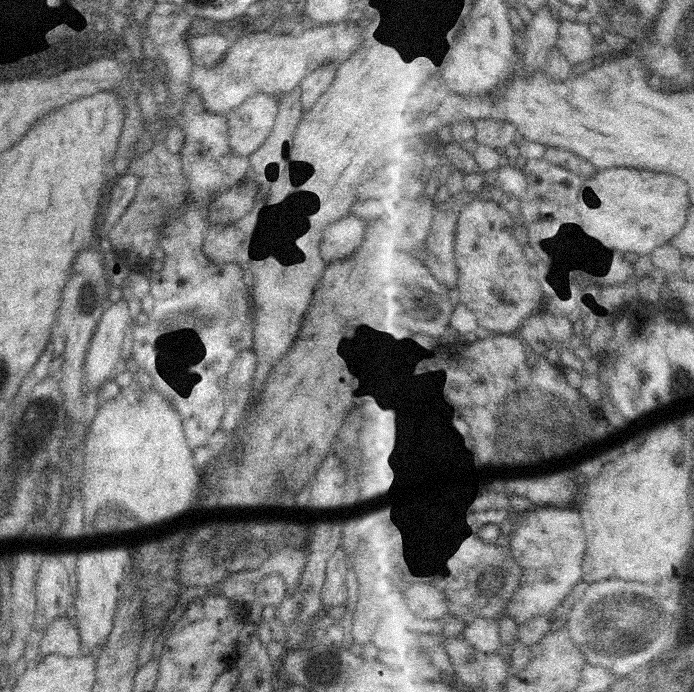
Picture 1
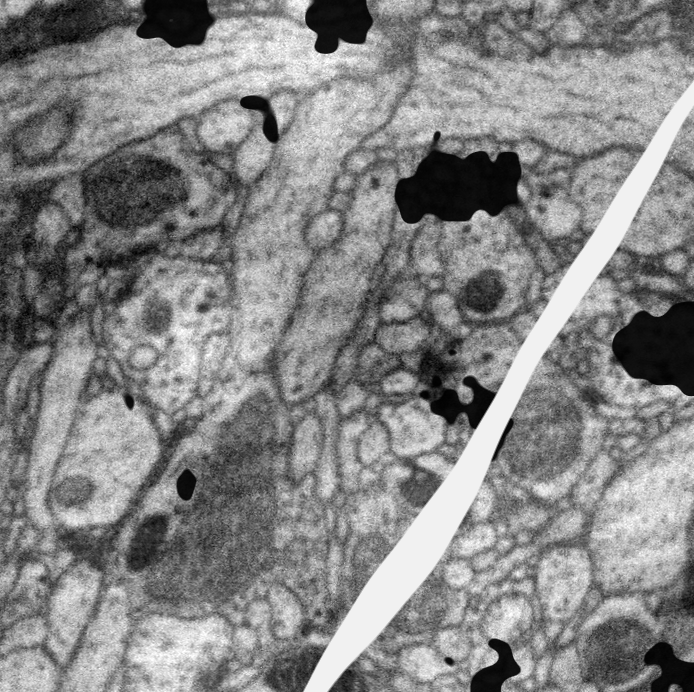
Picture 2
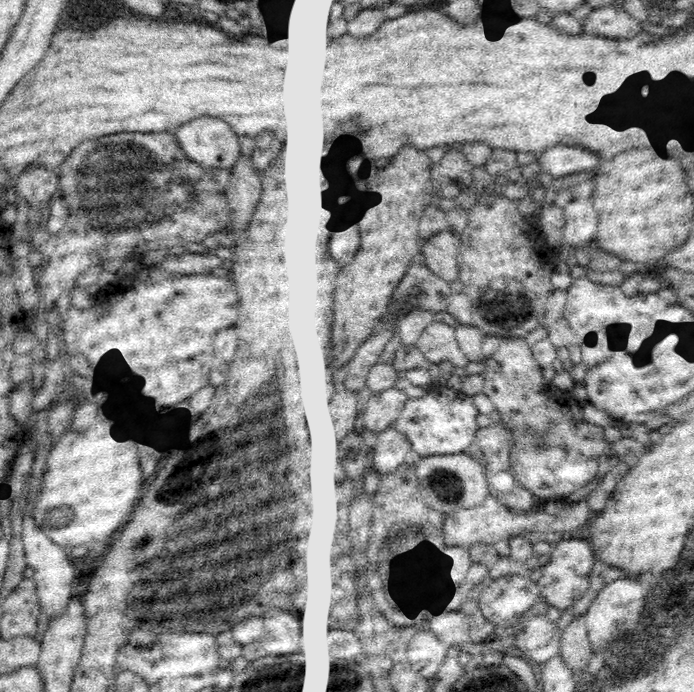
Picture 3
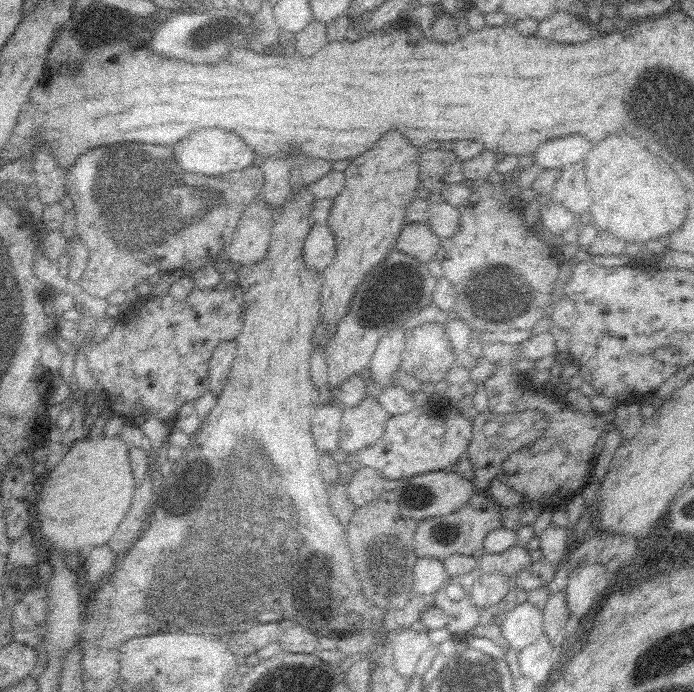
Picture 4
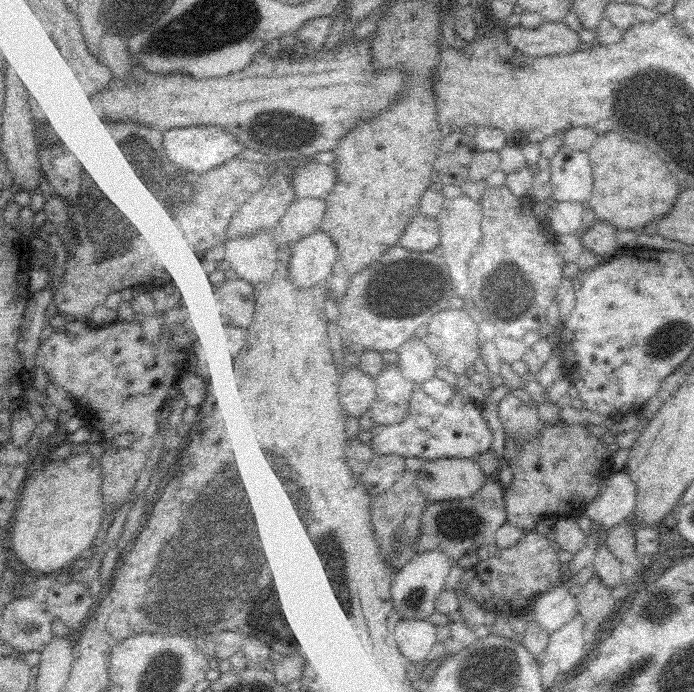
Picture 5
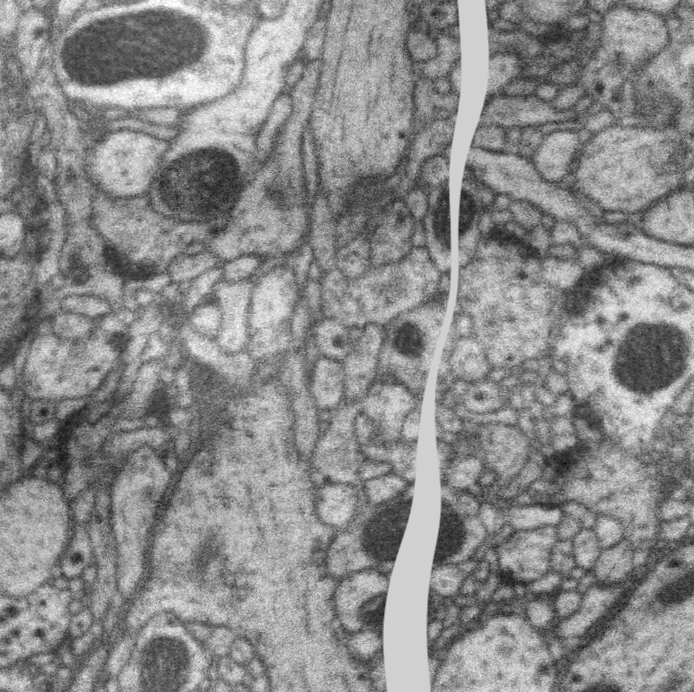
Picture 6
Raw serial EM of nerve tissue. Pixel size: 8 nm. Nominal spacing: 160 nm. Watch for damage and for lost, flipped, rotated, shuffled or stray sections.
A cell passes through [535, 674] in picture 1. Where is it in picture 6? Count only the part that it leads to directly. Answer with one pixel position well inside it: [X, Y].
[615, 562]

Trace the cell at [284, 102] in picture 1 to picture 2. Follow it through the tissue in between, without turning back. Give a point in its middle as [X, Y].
[252, 158]

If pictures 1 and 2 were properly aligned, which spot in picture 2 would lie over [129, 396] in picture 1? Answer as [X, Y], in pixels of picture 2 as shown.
[110, 376]

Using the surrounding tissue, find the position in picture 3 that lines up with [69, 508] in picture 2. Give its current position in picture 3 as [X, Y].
[64, 524]

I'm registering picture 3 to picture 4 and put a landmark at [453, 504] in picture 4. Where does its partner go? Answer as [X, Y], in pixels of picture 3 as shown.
[470, 495]

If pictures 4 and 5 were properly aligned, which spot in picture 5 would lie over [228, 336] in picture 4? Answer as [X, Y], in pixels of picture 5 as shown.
[233, 328]

